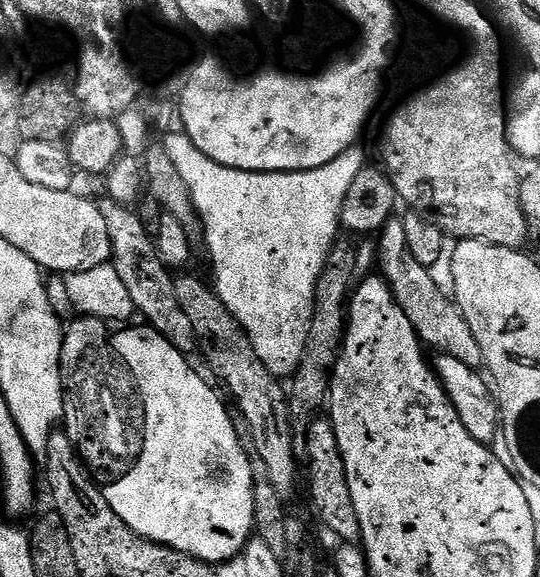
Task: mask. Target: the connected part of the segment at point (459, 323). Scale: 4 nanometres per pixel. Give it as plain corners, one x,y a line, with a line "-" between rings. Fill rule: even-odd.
390,220
379,231
377,246
380,277
391,288
399,308
403,308
407,320
411,320
422,343
430,351
437,350
438,355
455,356
455,360
463,360
463,364
474,368
484,367
483,352
479,352
479,344
475,344
475,336
471,336
467,320
457,309
456,301
435,288
435,280
431,280
429,267
419,264
419,260
411,256
411,248
407,248
407,235
403,233
400,220

